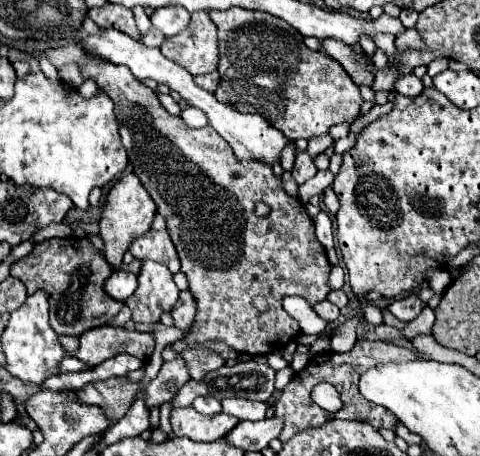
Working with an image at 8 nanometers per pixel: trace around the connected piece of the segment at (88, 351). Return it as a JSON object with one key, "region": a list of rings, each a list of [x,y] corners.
{"region":[[[96,327],[80,335],[80,349],[76,357],[80,361],[88,361],[92,365],[100,365],[102,361],[118,355],[130,353],[140,359],[148,359],[154,351],[154,335],[128,331],[124,327]]]}

